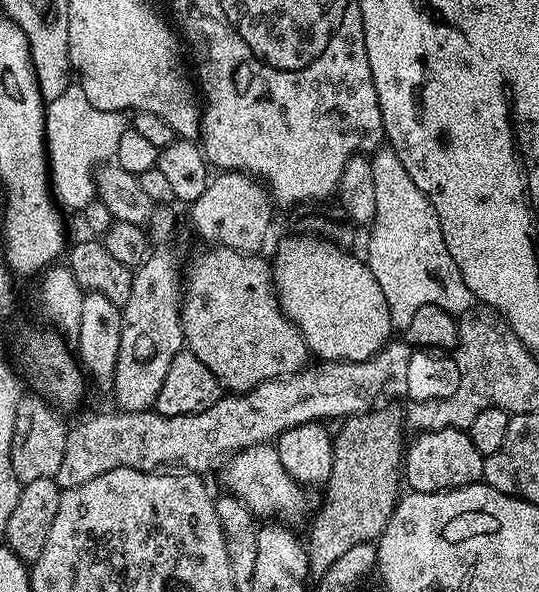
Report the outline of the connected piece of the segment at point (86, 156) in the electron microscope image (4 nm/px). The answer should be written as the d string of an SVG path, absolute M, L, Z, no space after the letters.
M71 83L59 97L48 102L45 142L50 186L56 200L66 210L83 211L96 198L94 173L99 166L116 156L119 139L128 127L129 121L124 112L96 109L79 83Z

